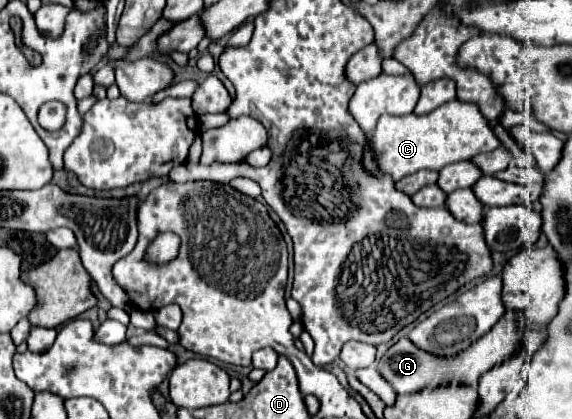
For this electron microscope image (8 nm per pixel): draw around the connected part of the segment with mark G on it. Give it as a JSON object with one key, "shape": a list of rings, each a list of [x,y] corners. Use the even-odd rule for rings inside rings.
{"shape":[[[507,310],[503,314],[503,318],[485,336],[481,336],[469,348],[465,348],[453,356],[435,356],[435,354],[425,352],[419,346],[415,346],[409,338],[401,338],[383,354],[383,358],[377,364],[377,370],[393,386],[393,390],[397,394],[415,394],[421,390],[431,390],[431,388],[449,386],[449,384],[463,384],[463,386],[475,388],[479,378],[485,372],[499,366],[501,362],[513,358],[521,350],[523,338],[527,336],[525,322],[527,322],[527,318],[523,318],[523,312]]]}

